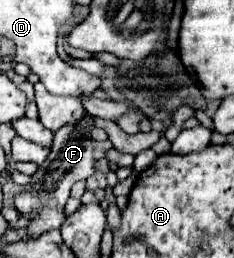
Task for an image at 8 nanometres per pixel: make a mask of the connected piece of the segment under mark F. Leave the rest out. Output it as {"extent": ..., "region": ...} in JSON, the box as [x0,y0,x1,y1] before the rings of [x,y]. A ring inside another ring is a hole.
{"extent":[16,115,96,239],"region":[[[84,115],[78,123],[66,123],[64,127],[60,127],[56,133],[54,133],[54,143],[52,143],[52,151],[48,155],[48,159],[40,165],[40,171],[32,177],[32,185],[26,185],[24,191],[20,195],[16,195],[16,209],[18,213],[36,213],[32,225],[28,227],[30,229],[30,237],[36,239],[40,237],[44,231],[50,231],[50,229],[60,229],[60,225],[64,223],[64,205],[68,201],[68,195],[70,195],[70,189],[76,181],[82,181],[82,179],[88,179],[90,175],[94,175],[94,165],[96,165],[96,159],[94,159],[94,141],[88,137],[86,129],[90,129],[88,125],[84,123],[92,123],[94,117],[92,115]]]}

